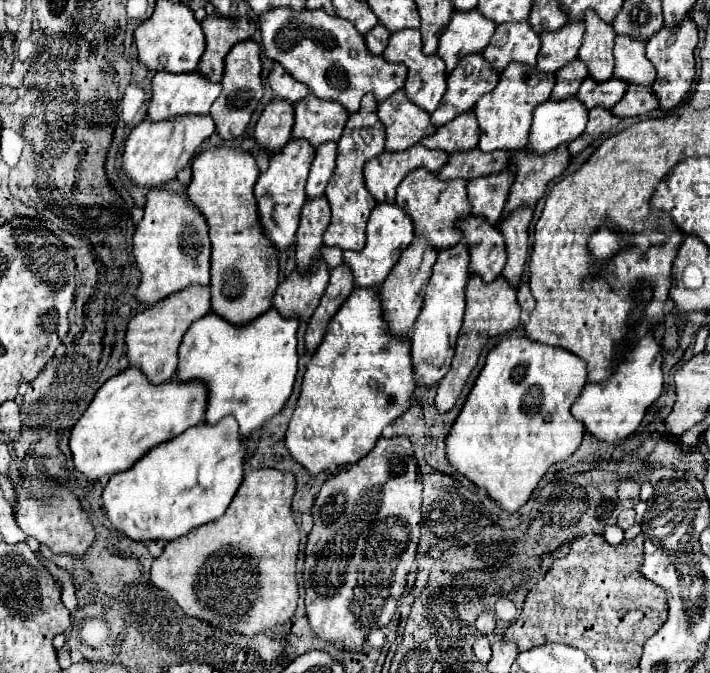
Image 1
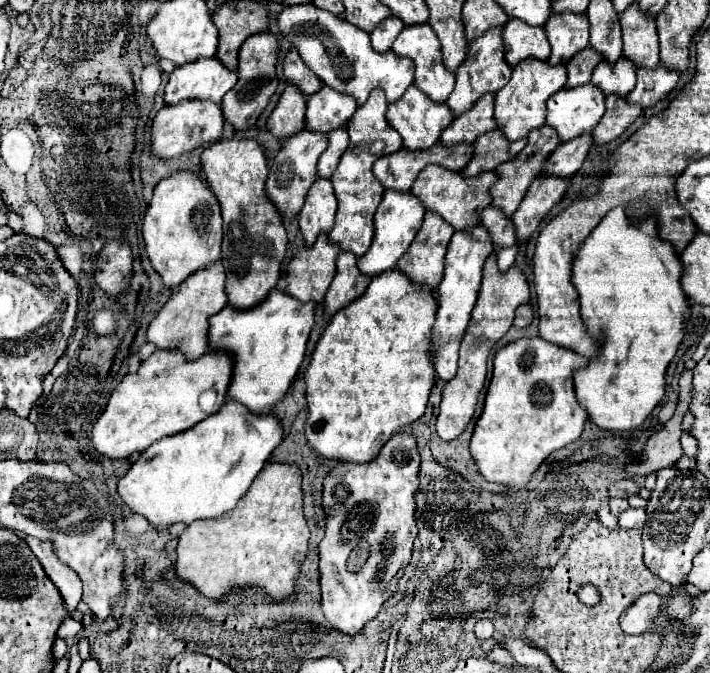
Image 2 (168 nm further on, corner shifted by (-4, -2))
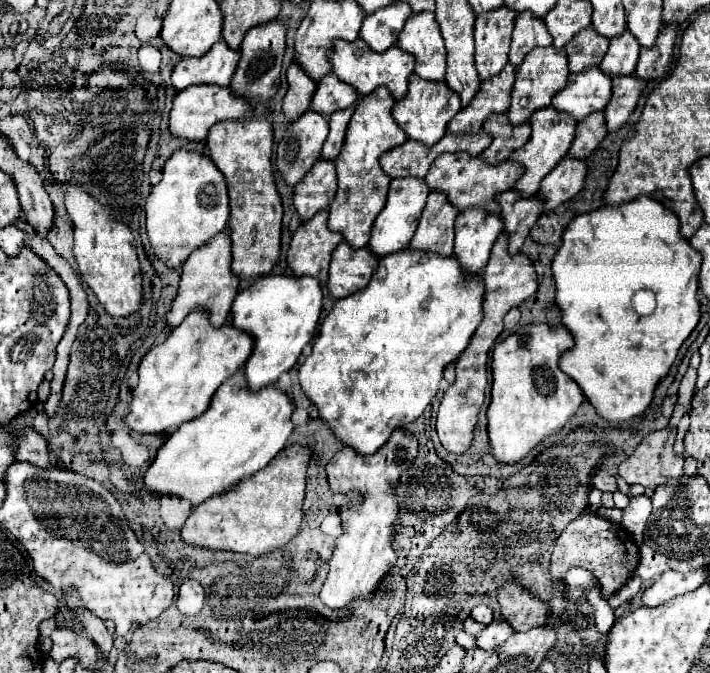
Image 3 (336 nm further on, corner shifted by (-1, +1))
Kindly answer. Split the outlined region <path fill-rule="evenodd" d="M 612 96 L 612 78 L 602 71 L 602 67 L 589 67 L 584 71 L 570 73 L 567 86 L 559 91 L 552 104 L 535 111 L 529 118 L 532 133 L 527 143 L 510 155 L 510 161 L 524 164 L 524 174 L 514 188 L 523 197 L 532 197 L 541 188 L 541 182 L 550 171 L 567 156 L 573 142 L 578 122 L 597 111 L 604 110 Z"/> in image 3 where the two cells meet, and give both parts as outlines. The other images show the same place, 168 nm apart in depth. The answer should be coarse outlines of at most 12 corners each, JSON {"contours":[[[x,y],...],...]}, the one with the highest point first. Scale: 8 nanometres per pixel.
{"contours":[[[602,67],[570,73],[553,107],[575,120],[604,110],[612,78]],[[553,104],[528,120],[531,138],[510,161],[524,164],[523,197],[567,156],[578,125]]]}

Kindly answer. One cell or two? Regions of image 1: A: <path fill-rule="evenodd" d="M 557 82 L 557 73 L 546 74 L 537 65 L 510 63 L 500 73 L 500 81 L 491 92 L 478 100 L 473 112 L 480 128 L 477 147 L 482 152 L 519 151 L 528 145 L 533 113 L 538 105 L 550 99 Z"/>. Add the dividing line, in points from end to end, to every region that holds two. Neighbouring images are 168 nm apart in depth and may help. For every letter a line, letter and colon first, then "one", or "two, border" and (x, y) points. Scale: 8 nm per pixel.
A: one

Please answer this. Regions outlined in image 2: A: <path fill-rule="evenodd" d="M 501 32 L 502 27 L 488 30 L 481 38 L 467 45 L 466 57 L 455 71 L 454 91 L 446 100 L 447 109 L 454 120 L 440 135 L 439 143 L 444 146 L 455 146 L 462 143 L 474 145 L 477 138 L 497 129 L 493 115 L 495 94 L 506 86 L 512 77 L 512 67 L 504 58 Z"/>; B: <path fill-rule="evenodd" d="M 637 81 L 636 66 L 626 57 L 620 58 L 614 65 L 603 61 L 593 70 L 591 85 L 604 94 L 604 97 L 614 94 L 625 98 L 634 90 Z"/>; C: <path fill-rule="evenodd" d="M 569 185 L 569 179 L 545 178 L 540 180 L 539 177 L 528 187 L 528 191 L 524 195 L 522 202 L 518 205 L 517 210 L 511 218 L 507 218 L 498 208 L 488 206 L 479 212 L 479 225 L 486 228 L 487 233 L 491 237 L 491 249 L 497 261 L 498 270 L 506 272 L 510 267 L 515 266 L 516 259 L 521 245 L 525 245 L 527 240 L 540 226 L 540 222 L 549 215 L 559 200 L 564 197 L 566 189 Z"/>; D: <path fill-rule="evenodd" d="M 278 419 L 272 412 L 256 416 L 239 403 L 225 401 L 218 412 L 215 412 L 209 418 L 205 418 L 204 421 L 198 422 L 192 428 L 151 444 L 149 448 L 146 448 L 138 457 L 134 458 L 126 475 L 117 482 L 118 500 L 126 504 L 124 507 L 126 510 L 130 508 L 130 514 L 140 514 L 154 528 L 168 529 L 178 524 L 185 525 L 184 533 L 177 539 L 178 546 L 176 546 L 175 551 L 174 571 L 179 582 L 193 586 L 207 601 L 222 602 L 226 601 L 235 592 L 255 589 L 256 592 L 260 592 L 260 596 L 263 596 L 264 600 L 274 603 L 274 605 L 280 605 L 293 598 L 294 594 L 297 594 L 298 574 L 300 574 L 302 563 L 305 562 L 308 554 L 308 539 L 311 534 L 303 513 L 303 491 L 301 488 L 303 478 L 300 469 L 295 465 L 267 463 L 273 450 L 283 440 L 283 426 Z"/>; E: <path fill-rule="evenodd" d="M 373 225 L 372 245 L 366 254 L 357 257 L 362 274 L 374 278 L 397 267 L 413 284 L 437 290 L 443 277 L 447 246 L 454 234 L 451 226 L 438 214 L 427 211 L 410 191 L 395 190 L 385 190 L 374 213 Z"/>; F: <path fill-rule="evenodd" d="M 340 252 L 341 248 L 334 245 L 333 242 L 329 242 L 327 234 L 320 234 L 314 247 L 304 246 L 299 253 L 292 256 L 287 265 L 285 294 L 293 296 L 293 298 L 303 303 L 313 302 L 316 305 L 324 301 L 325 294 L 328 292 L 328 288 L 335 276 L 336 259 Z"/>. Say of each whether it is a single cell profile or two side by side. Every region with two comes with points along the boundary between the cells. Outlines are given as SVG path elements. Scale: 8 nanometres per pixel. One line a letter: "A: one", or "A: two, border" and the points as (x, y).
A: two, border (494, 95), (486, 93), (470, 109), (454, 117)
B: one
C: two, border (511, 218), (510, 221), (513, 225), (515, 238), (520, 245)
D: two, border (266, 462), (230, 512), (217, 517), (211, 517), (207, 520), (192, 521), (185, 527)
E: two, border (426, 210), (421, 226), (408, 248), (397, 260), (397, 266)
F: one

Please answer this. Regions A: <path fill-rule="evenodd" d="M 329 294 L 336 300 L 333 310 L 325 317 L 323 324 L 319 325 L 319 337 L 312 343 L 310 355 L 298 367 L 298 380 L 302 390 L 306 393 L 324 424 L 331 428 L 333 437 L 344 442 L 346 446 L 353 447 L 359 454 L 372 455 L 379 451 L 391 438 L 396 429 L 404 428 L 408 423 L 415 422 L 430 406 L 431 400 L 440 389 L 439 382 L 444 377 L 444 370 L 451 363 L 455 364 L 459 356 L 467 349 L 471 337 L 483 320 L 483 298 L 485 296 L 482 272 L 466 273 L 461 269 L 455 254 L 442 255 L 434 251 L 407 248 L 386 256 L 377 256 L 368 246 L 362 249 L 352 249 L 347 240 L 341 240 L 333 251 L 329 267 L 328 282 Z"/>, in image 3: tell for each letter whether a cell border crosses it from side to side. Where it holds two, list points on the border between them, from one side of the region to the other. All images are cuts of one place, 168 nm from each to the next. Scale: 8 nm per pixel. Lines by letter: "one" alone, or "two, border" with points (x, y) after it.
A: two, border (380, 256), (366, 285), (336, 300)

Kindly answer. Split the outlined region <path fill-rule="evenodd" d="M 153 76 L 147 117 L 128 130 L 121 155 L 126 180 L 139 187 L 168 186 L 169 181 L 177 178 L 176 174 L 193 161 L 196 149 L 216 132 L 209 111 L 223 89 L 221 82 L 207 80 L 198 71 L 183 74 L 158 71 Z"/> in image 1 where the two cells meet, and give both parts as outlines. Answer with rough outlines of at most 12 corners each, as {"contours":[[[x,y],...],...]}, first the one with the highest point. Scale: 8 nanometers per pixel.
{"contours":[[[155,72],[147,117],[209,115],[221,82]],[[212,116],[145,117],[128,130],[126,180],[168,186],[216,132]]]}

